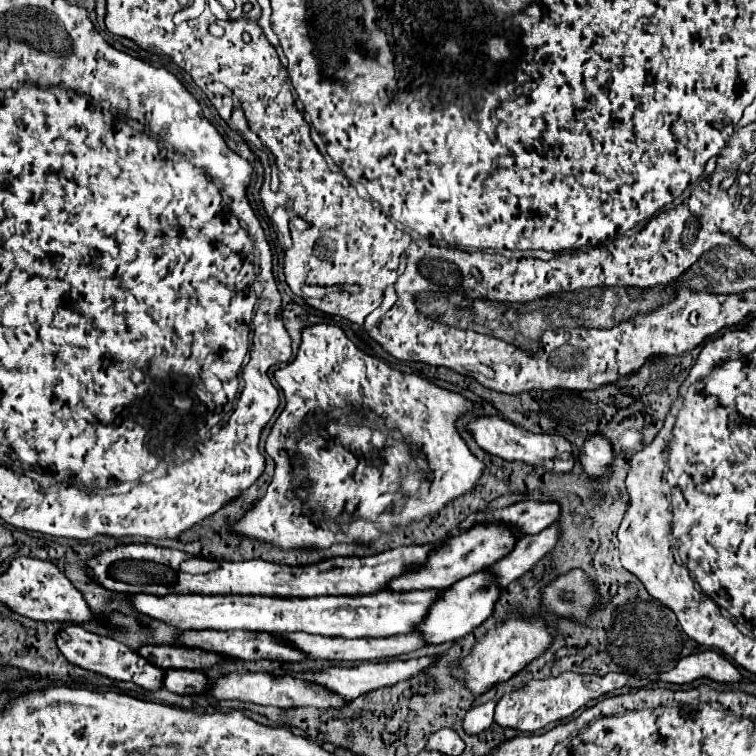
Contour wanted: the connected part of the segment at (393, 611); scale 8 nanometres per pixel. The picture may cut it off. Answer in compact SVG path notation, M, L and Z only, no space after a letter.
M413 590L413 592L377 592L377 594L365 594L365 596L317 596L317 598L281 598L281 596L213 596L213 594L165 594L165 596L153 596L153 594L133 594L127 598L129 606L139 612L145 614L153 620L165 622L169 626L175 626L179 630L189 630L189 628L215 628L215 630L261 630L261 632L309 632L309 634L321 634L321 636L343 636L343 638L365 638L365 636L373 636L373 638L385 638L385 636L395 636L395 634L407 634L411 632L423 618L425 612L429 608L429 604L433 604L433 600L437 600L441 592L439 590Z

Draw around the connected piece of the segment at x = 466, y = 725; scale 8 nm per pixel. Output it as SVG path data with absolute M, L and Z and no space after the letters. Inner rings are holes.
M487 702L471 708L463 718L463 730L467 734L479 734L487 730L493 724L493 712L495 712L495 702Z

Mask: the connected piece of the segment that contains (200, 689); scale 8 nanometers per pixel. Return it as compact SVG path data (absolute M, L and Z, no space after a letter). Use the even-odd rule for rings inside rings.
M165 670L163 686L175 694L203 694L209 688L209 680L205 674L197 670Z

